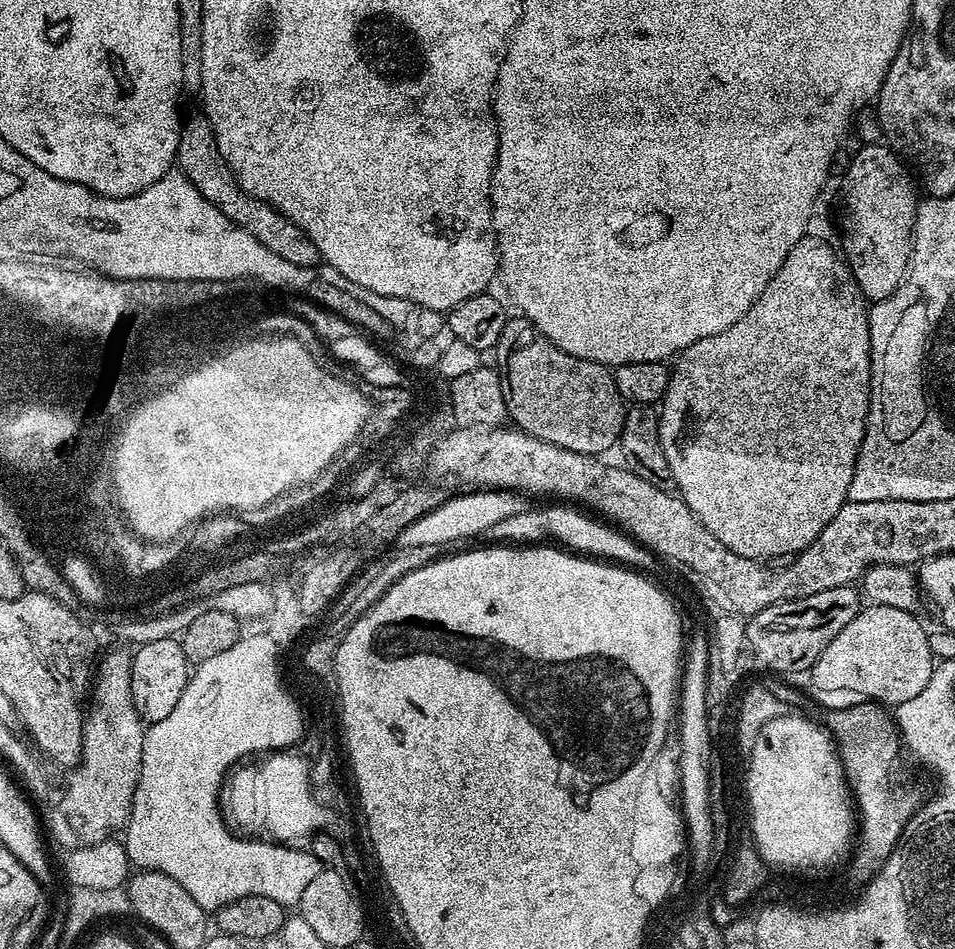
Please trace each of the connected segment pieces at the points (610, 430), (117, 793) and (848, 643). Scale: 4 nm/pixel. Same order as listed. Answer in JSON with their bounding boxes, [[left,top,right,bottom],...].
[[494,314,626,456],[52,646,146,850],[816,603,934,706]]

